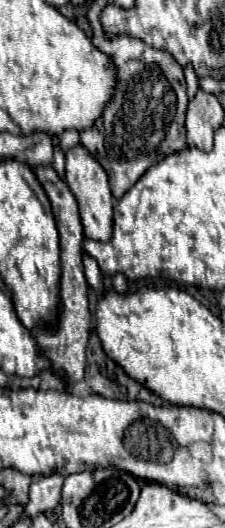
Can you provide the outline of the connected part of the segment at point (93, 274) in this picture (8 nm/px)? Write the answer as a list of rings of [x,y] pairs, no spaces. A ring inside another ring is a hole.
[[[83,253],[83,267],[85,267],[85,277],[87,277],[87,283],[97,291],[101,293],[103,291],[103,281],[101,281],[101,271],[99,271],[99,265],[93,257],[89,257],[87,253]]]

